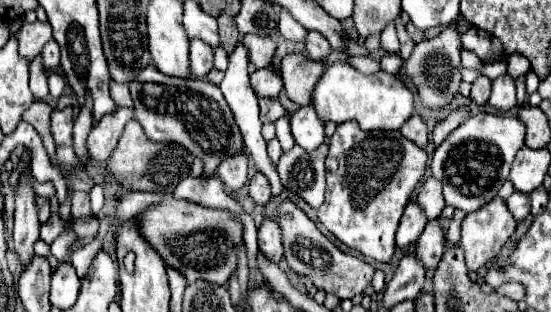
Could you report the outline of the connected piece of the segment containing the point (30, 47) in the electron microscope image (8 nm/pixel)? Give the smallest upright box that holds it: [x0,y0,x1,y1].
[17,22,53,60]

